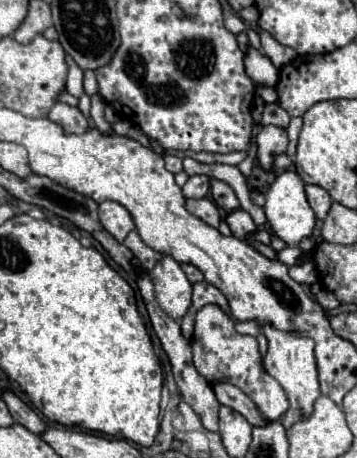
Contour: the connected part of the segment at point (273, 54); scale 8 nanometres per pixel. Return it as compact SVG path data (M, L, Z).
M261 31L259 37L261 37L261 51L271 59L271 63L273 63L277 69L281 69L283 65L291 63L291 59L297 57L297 53L295 53L291 47L285 47L285 45L277 43L267 31Z

